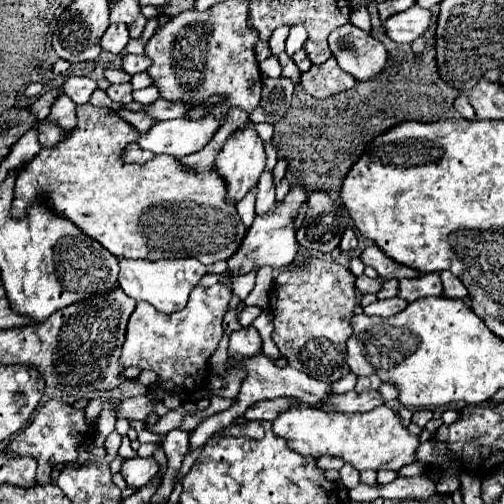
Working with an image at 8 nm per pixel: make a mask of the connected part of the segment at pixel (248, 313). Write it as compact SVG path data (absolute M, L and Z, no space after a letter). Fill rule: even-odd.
M246 306L244 310L242 310L242 314L240 314L240 326L242 328L246 328L246 326L250 326L250 322L254 320L254 318L258 318L260 316L260 312L262 312L262 308L260 306Z

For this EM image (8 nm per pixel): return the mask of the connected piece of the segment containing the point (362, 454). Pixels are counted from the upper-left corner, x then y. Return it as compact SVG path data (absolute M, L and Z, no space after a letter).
M294 406L280 412L272 422L276 436L284 438L288 446L302 456L338 456L352 464L356 470L400 470L402 466L416 462L416 450L420 446L418 436L410 434L396 412L388 406L378 406L366 414L346 416L342 412L326 414L310 406Z

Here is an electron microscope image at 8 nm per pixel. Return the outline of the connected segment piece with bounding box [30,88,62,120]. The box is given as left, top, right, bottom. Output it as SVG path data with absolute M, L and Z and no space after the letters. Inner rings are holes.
M56 88L56 90L48 90L46 94L42 94L42 96L30 106L30 110L34 112L34 116L36 116L38 120L44 120L44 118L50 114L50 108L52 108L54 100L56 100L60 94L62 94L60 88Z

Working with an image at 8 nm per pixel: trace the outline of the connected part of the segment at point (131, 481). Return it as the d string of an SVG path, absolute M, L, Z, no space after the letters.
M136 456L136 458L130 458L130 460L126 460L122 464L120 474L124 476L128 486L142 488L158 474L158 470L160 470L160 466L158 466L158 462L154 458L140 458L140 456Z

